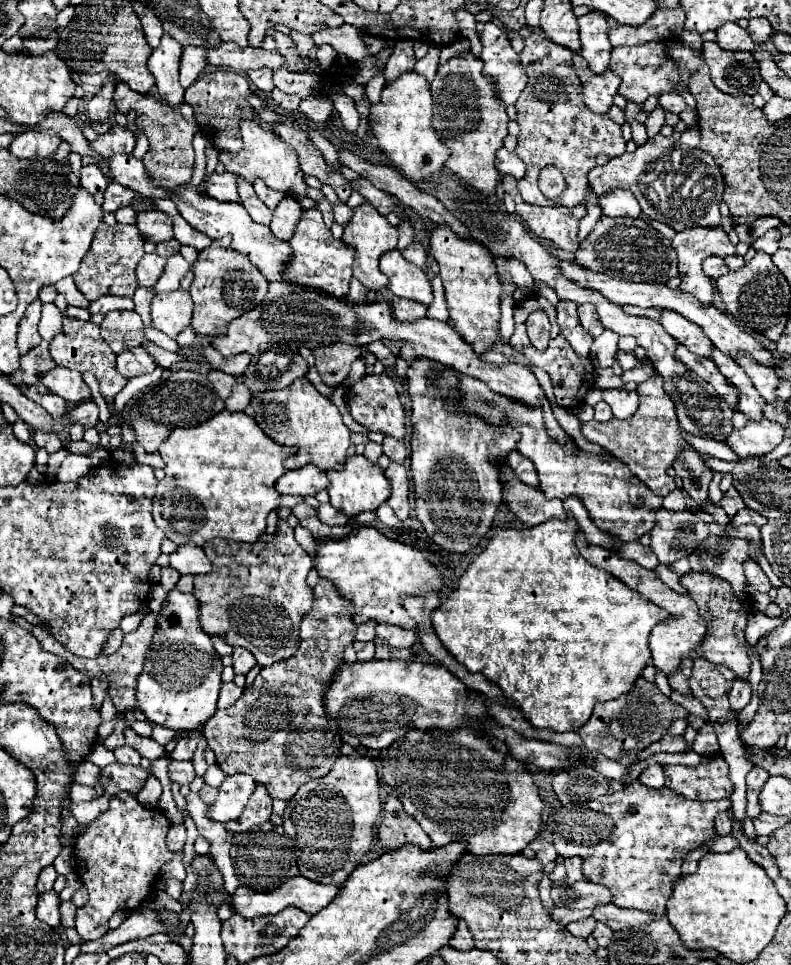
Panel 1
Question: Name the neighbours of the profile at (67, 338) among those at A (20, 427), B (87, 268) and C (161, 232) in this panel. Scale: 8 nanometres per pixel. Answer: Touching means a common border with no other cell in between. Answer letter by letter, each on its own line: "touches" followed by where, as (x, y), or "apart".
A: apart
B: apart
C: apart

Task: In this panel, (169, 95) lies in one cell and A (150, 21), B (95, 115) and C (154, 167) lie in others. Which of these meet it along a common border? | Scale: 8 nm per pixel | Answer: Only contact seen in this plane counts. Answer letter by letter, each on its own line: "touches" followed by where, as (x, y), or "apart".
A: touches (159, 42)
B: apart
C: touches (167, 103)

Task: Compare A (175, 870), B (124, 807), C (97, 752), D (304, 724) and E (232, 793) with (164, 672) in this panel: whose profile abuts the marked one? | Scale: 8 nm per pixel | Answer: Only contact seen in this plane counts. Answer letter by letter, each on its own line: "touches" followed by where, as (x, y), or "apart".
A: apart
B: apart
C: apart
D: touches (211, 717)
E: apart

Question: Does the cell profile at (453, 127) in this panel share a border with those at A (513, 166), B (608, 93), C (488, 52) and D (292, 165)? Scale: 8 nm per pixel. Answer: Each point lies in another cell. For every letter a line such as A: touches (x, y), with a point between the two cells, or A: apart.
A: touches (495, 161)
B: apart
C: touches (491, 82)
D: apart

